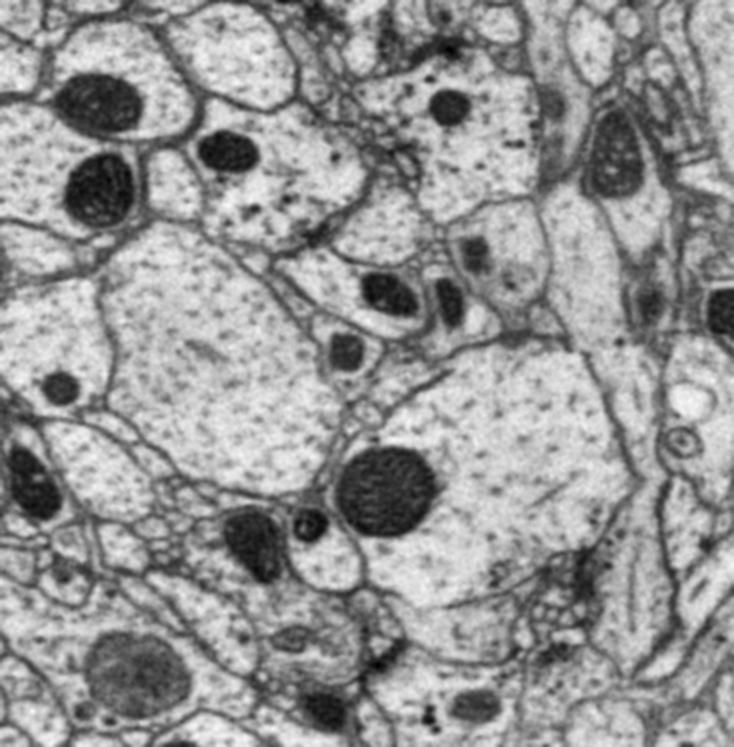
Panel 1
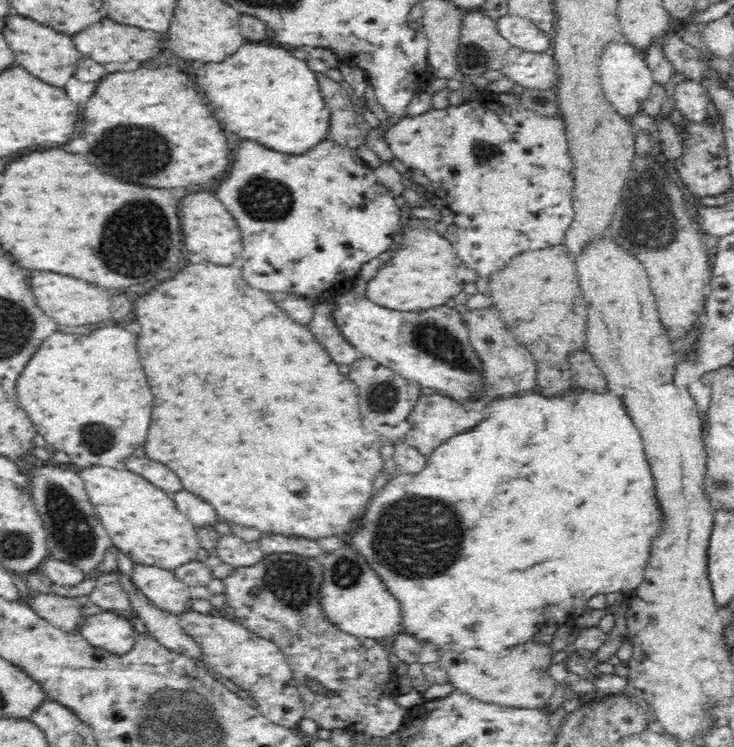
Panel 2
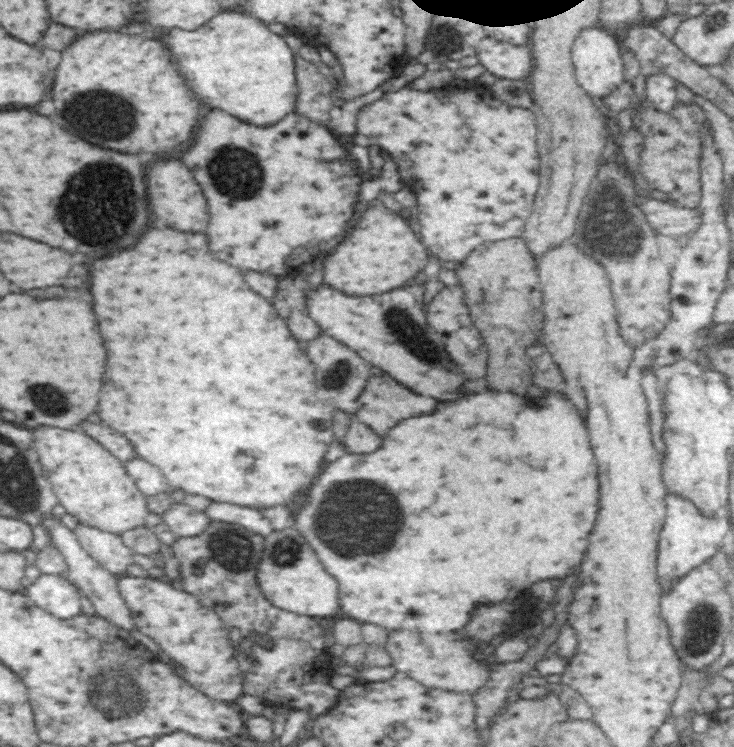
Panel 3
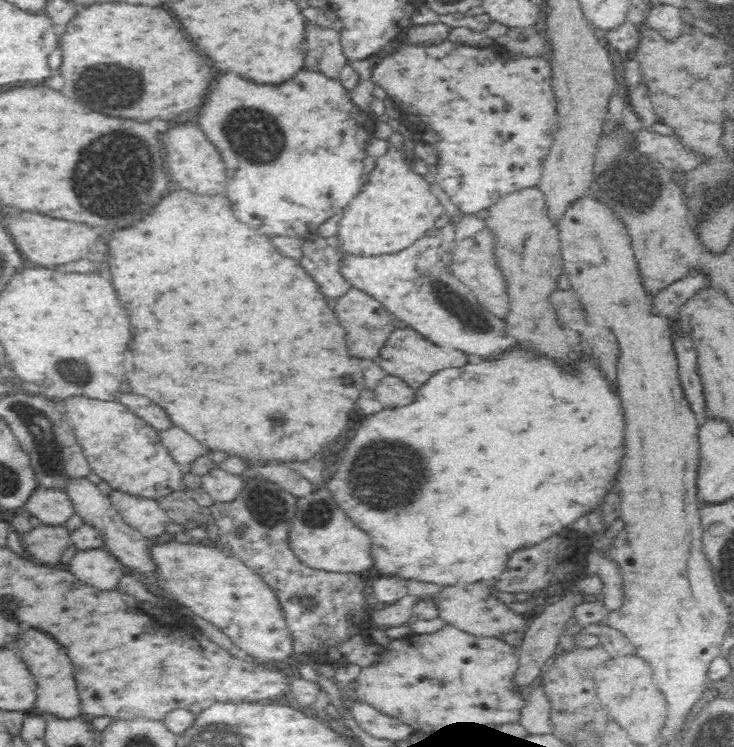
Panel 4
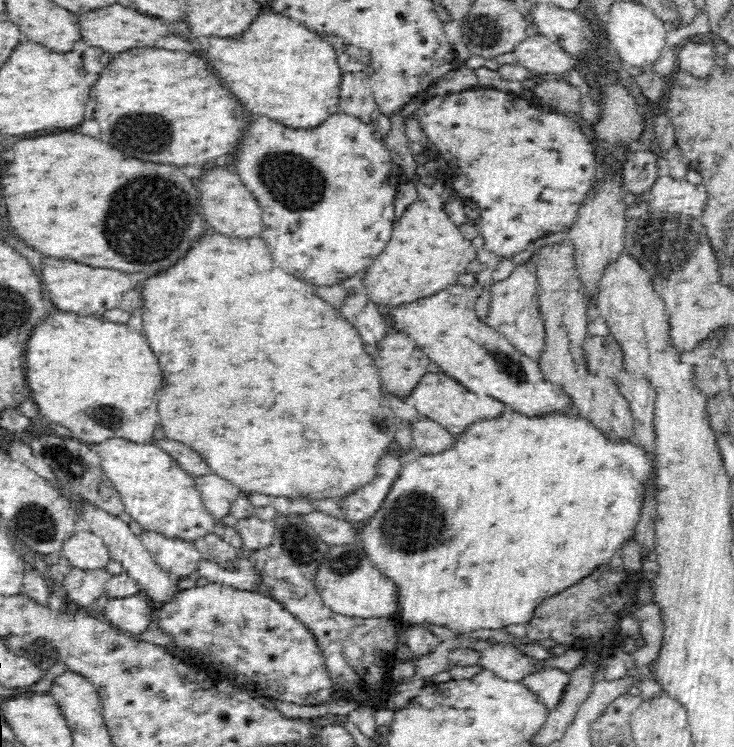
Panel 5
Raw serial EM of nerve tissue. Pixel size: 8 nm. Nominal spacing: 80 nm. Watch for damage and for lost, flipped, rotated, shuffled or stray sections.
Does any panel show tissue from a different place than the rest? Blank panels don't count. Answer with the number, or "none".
none

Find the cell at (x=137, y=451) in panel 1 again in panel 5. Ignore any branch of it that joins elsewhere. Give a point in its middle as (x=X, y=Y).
(x=218, y=495)

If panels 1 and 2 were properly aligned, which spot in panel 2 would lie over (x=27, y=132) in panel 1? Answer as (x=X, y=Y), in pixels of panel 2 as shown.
(x=61, y=182)

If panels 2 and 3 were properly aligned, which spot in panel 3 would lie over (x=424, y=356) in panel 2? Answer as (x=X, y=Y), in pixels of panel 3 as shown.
(x=380, y=337)

